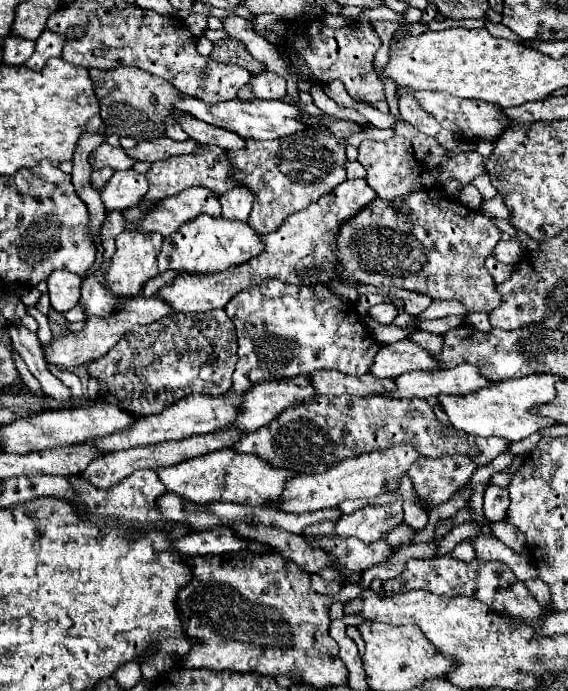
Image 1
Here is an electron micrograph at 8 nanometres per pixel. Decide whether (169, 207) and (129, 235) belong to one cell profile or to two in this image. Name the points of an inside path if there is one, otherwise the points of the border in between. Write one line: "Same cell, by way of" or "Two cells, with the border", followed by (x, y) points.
Two cells, with the border (154, 204), (153, 208), (149, 209), (137, 221), (134, 227), (137, 231), (143, 233), (160, 233), (163, 237)

